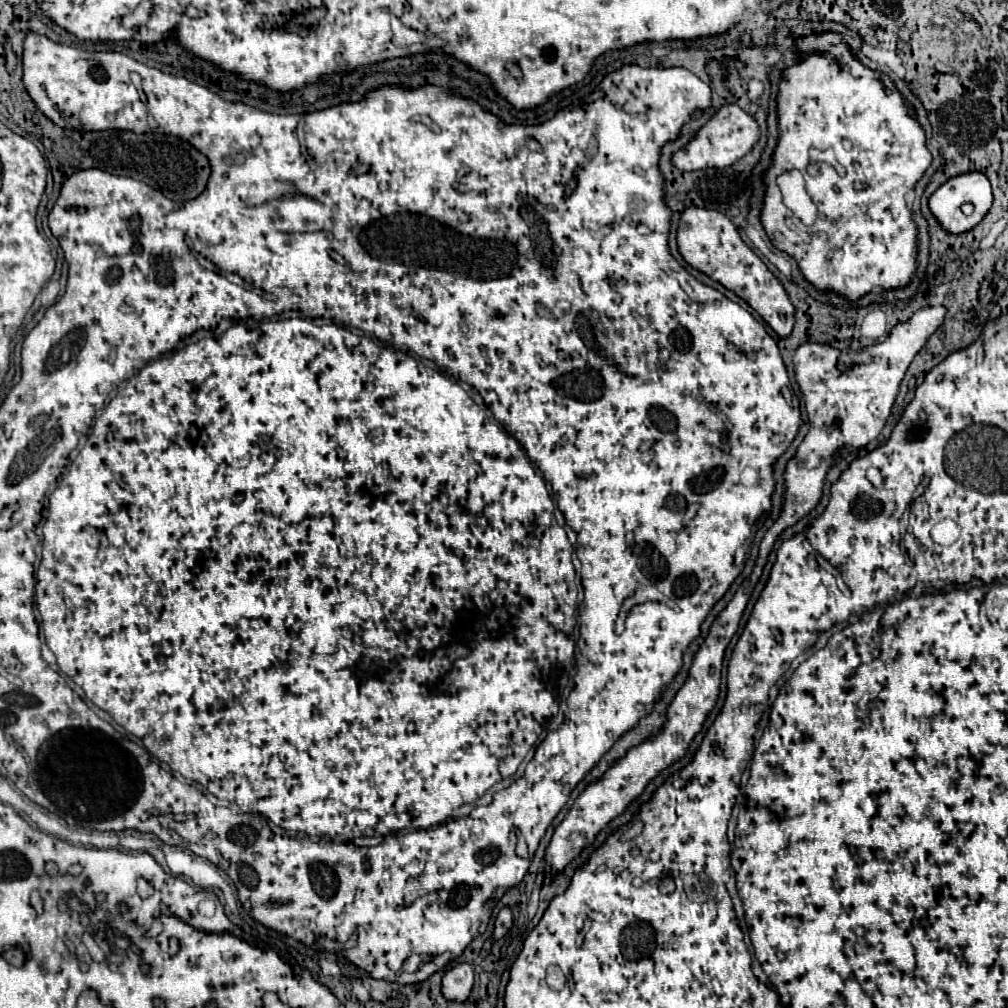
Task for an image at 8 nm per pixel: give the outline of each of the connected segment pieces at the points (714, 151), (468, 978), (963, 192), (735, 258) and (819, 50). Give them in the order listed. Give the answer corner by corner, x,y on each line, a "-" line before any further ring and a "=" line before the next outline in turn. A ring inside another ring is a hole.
724,105
698,133
696,137
674,155
674,163
680,171
694,171
694,169
706,169
706,167
716,167
724,169
734,165
738,159
748,155
752,147
760,139
760,127
752,115
748,115
744,109
738,105
=
458,963
450,971
446,971
442,979
442,993
446,999
454,1001
466,1001
466,997
472,991
474,983
474,969
468,963
=
978,171
956,175
956,177
948,179
946,183
942,183
932,193
932,197
928,199
928,207
930,207
932,215
938,219
938,223
942,225
944,231
948,231
948,233
964,233
964,231
970,231
972,227
976,227
984,219
984,215
992,207
992,187
990,187
990,181
986,179
986,175
982,175
-
964,203
972,203
974,205
972,215
964,215
960,211
960,205
964,205
=
702,207
684,209
678,227
678,249
686,259
686,263
706,273
710,279
722,283
726,289
734,291
772,329
774,325
788,325
788,319
794,319
794,305
786,289
774,277
774,273
764,265
764,261
742,241
738,229
724,213
=
824,33
824,35
812,35
812,37
800,37
796,39
796,45
798,45
798,51
802,53
802,61
798,65
792,65
784,71
784,81
780,83
780,95
778,95
778,123
780,123
780,141
776,145
776,151
774,151
774,159
772,159
772,167
770,171
766,173
766,185
768,185
768,193
766,193
766,199
764,199
764,211
762,211
762,225
768,233
768,237
773,246
780,251
792,255
796,261
798,261
798,267
800,271
804,273
804,277
818,289
822,291
830,291
834,289
838,295
846,297
846,299
860,299
862,295
870,293
874,285
882,285
884,289
896,289
896,287
904,287
910,283
910,279
914,277
914,271
916,271
916,225
912,221
912,215
910,215
910,209
906,207
904,203
904,195
914,189
914,185
918,183
918,179
924,175
924,171
928,169
928,165
932,163
932,155
928,153
926,149
926,139
924,139
924,129
916,123
914,115
912,115
912,109
900,99
900,93
896,91
894,83
880,71
870,71
868,67
864,67
860,61
856,61
856,57
850,53
848,45
844,43
844,37
842,35
836,35
836,33
-
842,139
850,139
852,141
852,149
846,151
842,147
-
810,147
816,147
816,149
834,149
836,151
836,157
838,157
838,163
846,169
846,175
840,177
834,169
822,169
820,167
820,177
810,177
806,173
806,165
808,165
808,149
-
792,169
798,169
802,171
804,179
806,179
806,191
808,195
814,199
814,203
818,205
818,219
812,227
806,227
802,225
800,219
794,217
794,213
784,207
782,203
782,195
780,195
780,189
776,185
776,177
786,173
786,171
792,171

